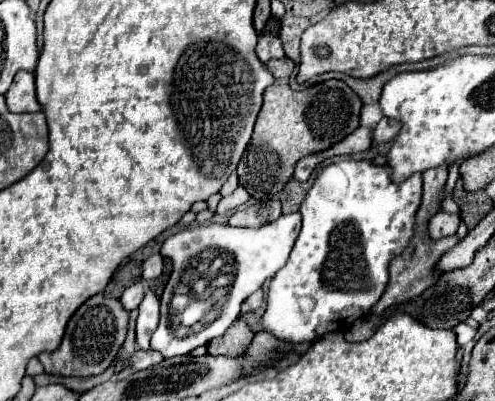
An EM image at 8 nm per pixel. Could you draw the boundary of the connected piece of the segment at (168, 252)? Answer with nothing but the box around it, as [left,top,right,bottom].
[151,213,301,357]

